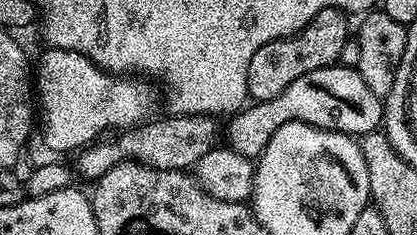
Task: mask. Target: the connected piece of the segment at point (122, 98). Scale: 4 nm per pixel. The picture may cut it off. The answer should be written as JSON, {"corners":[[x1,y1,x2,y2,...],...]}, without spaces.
{"corners":[[46,50,42,59,36,62,36,110,40,115,40,134,42,142,58,154,69,150,81,151,83,148,99,141,105,130,121,132,134,126,141,126,155,117,154,109,158,106,158,94,146,80,134,76,119,76,102,70,88,56,80,52,61,52]]}

